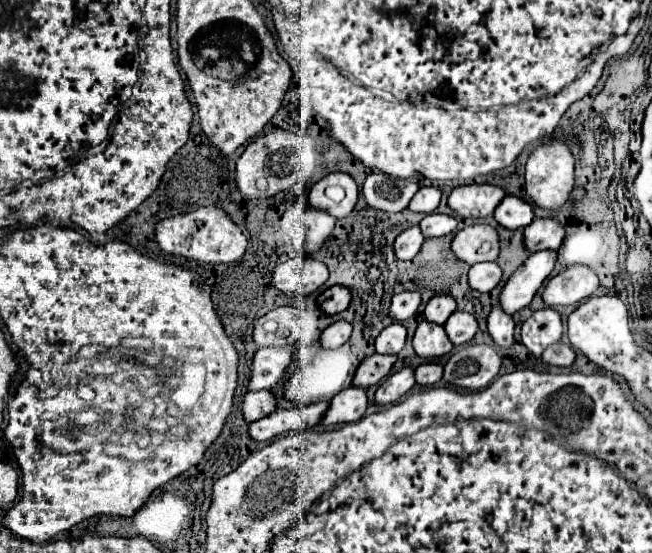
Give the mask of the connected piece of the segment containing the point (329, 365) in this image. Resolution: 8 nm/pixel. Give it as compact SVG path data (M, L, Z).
M345 343L333 351L325 351L325 347L321 347L321 345L305 347L297 353L299 369L287 381L285 397L291 401L297 401L299 405L311 405L317 401L331 401L335 393L339 393L341 389L347 389L351 385L353 375L363 359L365 357L357 355L357 351L353 351L353 347L349 347L349 343Z

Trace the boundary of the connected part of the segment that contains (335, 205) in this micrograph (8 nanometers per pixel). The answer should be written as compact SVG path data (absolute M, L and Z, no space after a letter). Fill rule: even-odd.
M333 171L311 187L309 205L327 211L335 219L347 217L357 203L357 183L349 173Z

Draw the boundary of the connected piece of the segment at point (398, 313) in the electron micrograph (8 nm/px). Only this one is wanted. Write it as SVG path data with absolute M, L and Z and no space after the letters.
M401 291L401 293L393 295L389 315L397 321L405 321L417 313L419 305L421 305L421 293L419 291Z

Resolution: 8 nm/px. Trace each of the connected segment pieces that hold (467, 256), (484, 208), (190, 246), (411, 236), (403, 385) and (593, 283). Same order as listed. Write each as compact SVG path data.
M473 223L463 227L451 243L453 253L469 265L479 261L495 261L499 257L499 247L499 233L487 223Z
M489 183L461 185L451 191L449 207L457 211L461 217L471 217L473 211L477 211L479 217L487 217L493 215L495 207L503 197L505 189L499 185L489 185Z
M199 207L195 211L167 217L157 223L155 239L165 253L181 255L185 259L203 263L233 263L239 261L247 249L245 233L219 207Z
M415 225L415 227L409 227L405 229L397 239L395 239L395 255L397 259L413 259L421 245L425 241L425 235L421 235L421 227Z
M403 367L403 369L399 369L397 373L389 375L387 381L383 381L383 383L377 387L375 403L377 403L377 405L391 405L391 403L399 401L403 395L407 395L413 387L415 387L413 367Z
M573 265L563 273L555 275L553 279L549 279L543 291L543 301L549 307L573 305L589 299L597 287L599 287L599 277L591 267Z

